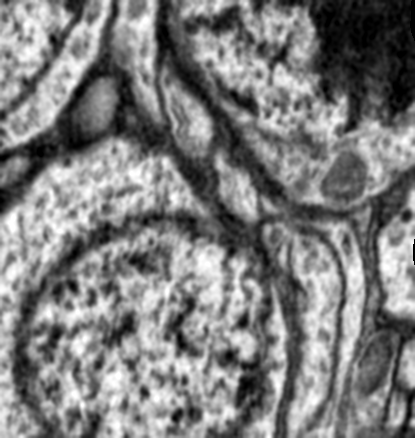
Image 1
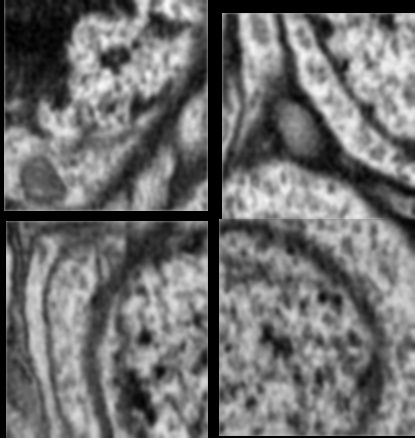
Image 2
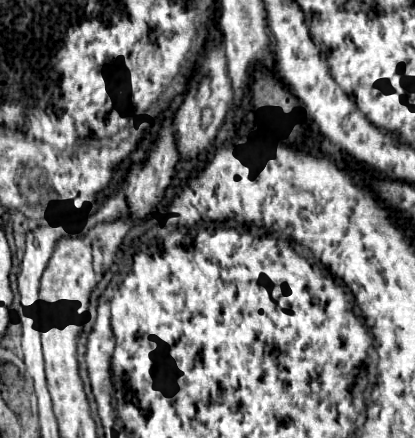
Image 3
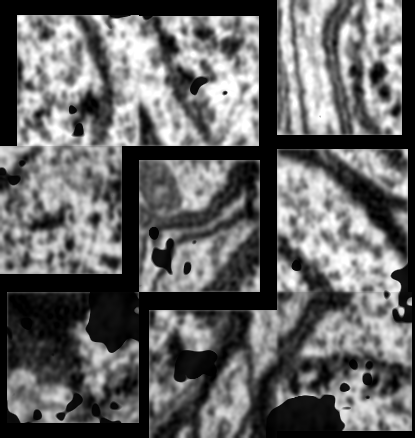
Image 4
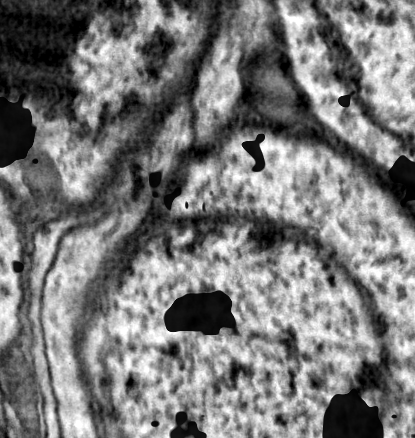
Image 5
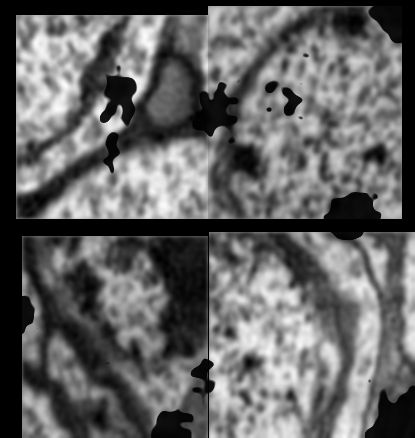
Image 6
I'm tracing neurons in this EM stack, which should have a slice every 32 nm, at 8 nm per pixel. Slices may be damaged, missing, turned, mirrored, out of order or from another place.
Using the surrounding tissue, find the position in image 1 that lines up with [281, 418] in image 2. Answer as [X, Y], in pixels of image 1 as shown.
[114, 407]

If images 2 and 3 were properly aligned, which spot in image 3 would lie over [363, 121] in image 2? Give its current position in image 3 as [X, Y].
[349, 108]

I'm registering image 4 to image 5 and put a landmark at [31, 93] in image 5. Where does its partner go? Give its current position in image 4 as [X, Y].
[37, 361]

